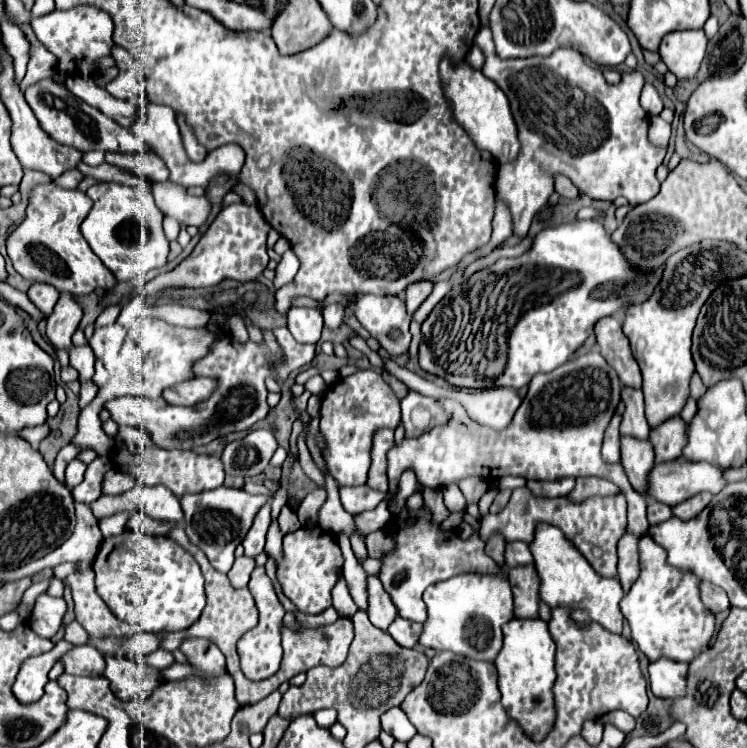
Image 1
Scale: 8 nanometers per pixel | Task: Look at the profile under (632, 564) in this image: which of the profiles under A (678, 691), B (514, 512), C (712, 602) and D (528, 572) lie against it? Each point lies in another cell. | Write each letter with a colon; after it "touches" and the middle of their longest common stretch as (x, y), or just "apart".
A: apart
B: touches (616, 553)
C: apart
D: apart

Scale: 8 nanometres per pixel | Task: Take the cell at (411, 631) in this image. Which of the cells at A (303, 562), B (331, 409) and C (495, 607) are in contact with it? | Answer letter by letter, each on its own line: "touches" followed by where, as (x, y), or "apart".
A: apart
B: apart
C: touches (419, 635)

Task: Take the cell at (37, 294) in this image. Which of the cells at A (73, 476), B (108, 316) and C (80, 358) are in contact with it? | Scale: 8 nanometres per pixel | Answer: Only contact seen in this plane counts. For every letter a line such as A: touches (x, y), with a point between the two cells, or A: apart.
A: apart
B: apart
C: apart

